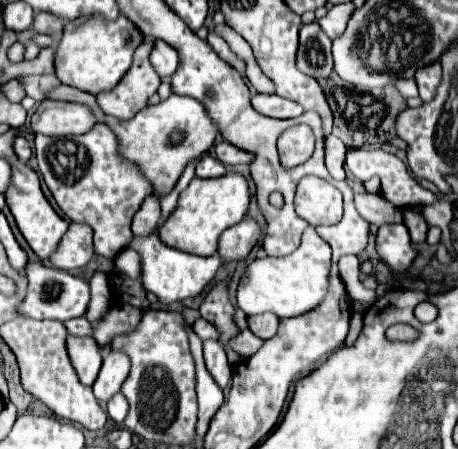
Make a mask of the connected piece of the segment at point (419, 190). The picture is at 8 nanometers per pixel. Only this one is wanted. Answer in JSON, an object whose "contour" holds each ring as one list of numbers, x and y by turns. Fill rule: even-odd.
{"contour":[[350,150,346,154,346,166,348,170,354,174,356,180,364,182,368,178,372,178,374,174,382,180,382,196,394,204,396,208,408,208,408,206,428,206,440,200,440,196,436,196,430,190,424,190,412,176,412,172,408,170,408,166,394,154,388,154,384,150]]}

